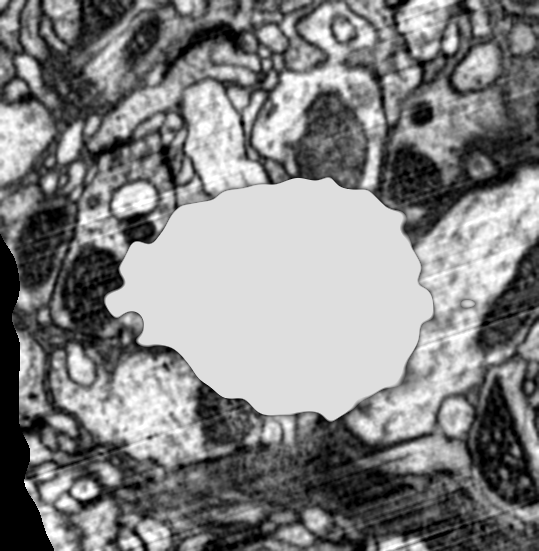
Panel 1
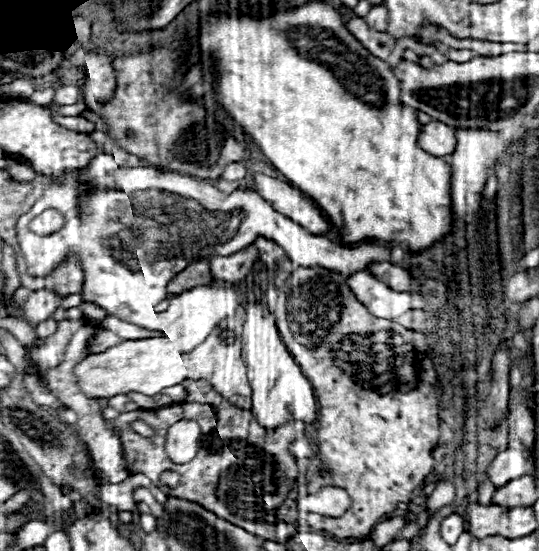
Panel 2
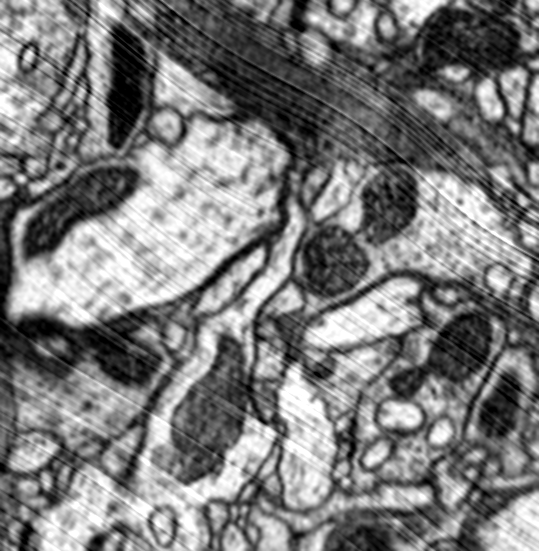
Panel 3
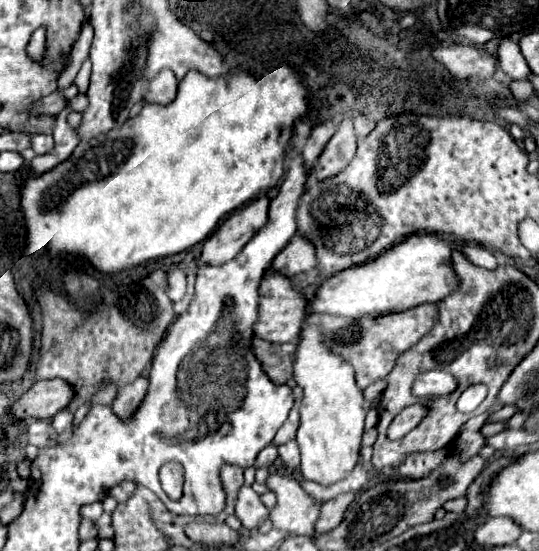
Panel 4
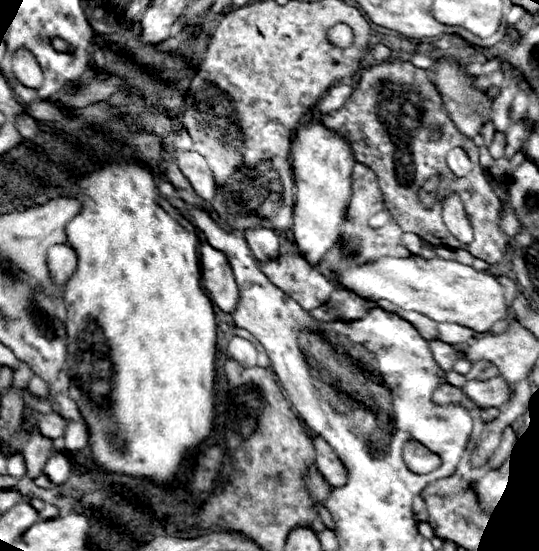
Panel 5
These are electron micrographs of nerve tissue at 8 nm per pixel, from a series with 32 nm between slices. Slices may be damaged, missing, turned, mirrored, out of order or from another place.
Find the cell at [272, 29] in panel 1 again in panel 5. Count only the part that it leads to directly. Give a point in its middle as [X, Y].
[496, 392]

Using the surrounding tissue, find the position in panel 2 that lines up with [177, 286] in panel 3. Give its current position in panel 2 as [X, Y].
[285, 160]

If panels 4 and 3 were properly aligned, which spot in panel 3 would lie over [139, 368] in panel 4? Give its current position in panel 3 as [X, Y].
[130, 416]

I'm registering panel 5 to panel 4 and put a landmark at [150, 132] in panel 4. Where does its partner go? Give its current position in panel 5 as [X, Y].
[91, 299]

